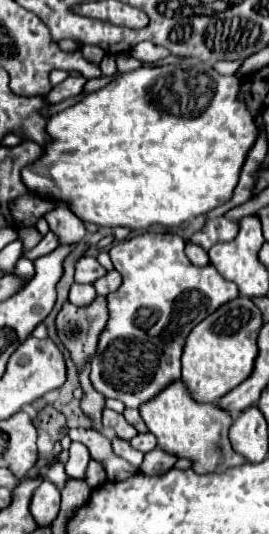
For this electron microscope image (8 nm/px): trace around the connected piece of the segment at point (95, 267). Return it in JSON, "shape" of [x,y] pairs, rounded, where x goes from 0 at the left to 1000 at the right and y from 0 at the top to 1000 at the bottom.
{"shape":[[[312,478],[283,493],[283,530],[349,530],[364,519],[394,515],[394,504],[342,478]]]}

